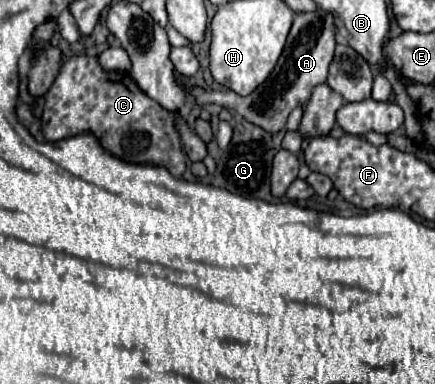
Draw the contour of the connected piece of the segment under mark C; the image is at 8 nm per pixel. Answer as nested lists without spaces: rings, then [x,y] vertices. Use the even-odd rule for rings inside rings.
[[[71,57],[63,63],[55,83],[51,85],[49,93],[45,95],[45,111],[43,111],[43,137],[45,141],[61,141],[67,137],[75,137],[81,133],[91,133],[101,141],[101,147],[115,155],[121,161],[135,163],[135,165],[157,165],[165,167],[173,177],[181,177],[185,173],[185,153],[179,139],[179,131],[171,113],[167,113],[157,101],[149,99],[137,83],[131,79],[129,73],[115,73],[103,71],[95,57]]]

